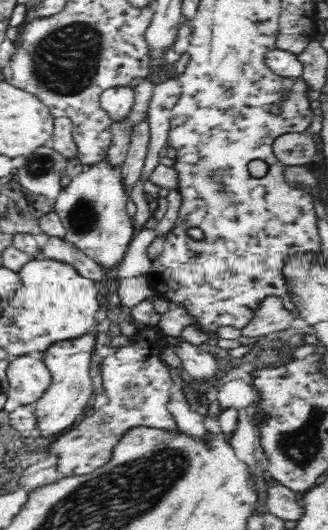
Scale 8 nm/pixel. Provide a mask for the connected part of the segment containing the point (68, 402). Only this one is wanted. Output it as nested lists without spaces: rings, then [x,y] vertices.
[[[88,333],[74,340],[60,340],[44,352],[43,360],[50,369],[52,383],[42,399],[32,403],[38,422],[37,427],[41,430],[38,436],[52,440],[82,420],[84,409],[93,396],[90,367],[93,352],[98,346],[97,337],[95,334]]]

